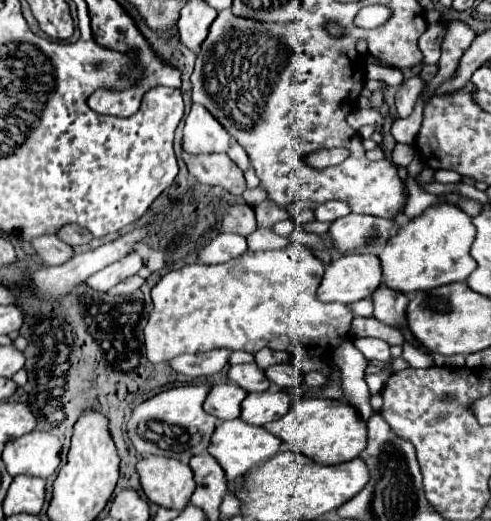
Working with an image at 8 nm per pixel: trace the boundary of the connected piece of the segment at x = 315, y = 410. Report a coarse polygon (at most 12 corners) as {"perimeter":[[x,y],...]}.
{"perimeter":[[294,401],[264,429],[318,465],[352,461],[366,423],[350,403]]}

